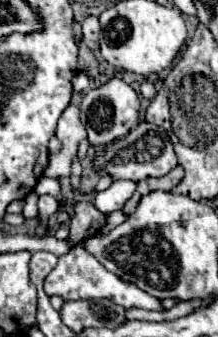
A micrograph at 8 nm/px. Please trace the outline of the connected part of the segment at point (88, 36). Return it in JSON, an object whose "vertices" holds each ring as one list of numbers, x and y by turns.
{"vertices":[[87,17,81,25,83,25,83,43,91,51,97,51,99,49,99,31,101,31,97,17]]}

